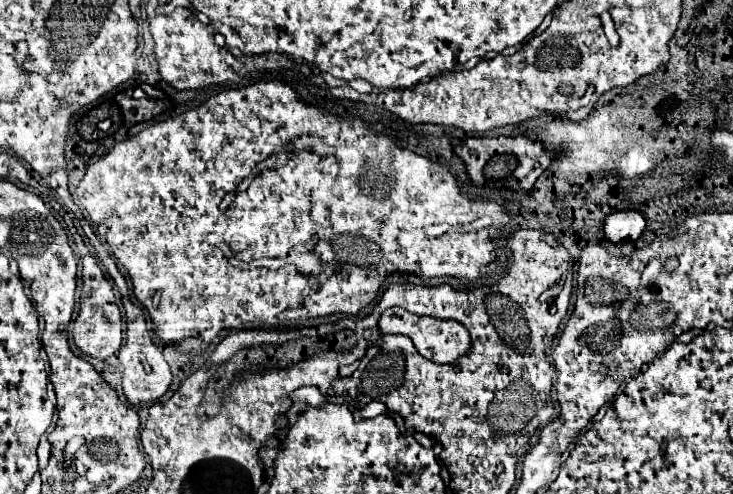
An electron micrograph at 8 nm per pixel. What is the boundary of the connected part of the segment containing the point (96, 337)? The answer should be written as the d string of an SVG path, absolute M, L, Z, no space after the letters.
M68 214L64 215L64 221L67 223L70 233L74 237L74 243L79 249L81 256L81 264L83 264L83 290L81 290L81 298L79 298L79 316L73 322L73 340L77 344L77 348L97 360L107 360L109 356L113 356L115 352L119 352L121 348L121 340L123 340L123 330L121 330L121 312L119 306L115 302L113 296L113 286L111 282L105 278L105 274L101 272L95 256L91 256L89 248L85 246L83 238L78 234L74 227L73 220Z

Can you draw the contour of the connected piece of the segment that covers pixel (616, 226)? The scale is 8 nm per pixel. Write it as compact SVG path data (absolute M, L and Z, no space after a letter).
M637 210L613 212L605 220L605 236L611 242L633 242L645 230L645 216Z

